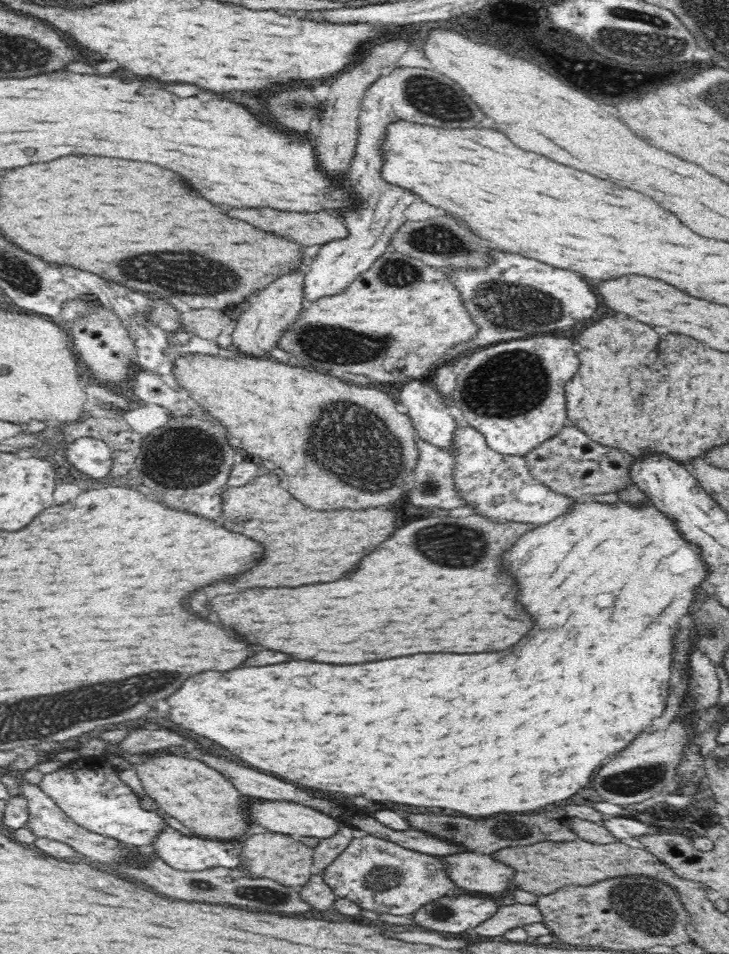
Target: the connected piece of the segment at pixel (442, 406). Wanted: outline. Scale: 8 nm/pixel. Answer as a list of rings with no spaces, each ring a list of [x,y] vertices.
[[[419,379],[402,382],[398,404],[406,408],[418,436],[430,444],[448,451],[457,422],[450,416],[448,401]]]

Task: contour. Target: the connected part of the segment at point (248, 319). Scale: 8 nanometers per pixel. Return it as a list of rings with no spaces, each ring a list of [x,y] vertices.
[[[307,267],[294,268],[286,274],[282,274],[254,294],[251,307],[243,310],[237,318],[236,328],[232,333],[232,349],[239,354],[250,357],[267,357],[268,350],[276,348],[276,342],[280,340],[282,332],[294,322],[294,318],[300,314],[304,304],[304,279]]]

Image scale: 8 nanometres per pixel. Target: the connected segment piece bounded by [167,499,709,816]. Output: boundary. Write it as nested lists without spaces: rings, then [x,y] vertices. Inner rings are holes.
[[[618,499],[616,502],[599,502],[599,501],[573,501],[570,508],[558,516],[547,522],[544,525],[534,525],[532,530],[526,530],[518,542],[502,556],[502,566],[506,568],[506,572],[516,580],[518,586],[518,602],[522,602],[522,606],[526,608],[526,612],[532,616],[534,622],[534,630],[530,630],[516,646],[502,650],[502,652],[482,652],[482,654],[414,654],[414,656],[402,656],[402,658],[390,658],[390,660],[380,660],[380,662],[370,662],[370,664],[358,664],[358,666],[330,666],[330,664],[318,664],[318,662],[284,662],[284,664],[272,664],[272,666],[254,666],[254,668],[238,668],[238,670],[230,670],[230,672],[202,672],[196,674],[194,678],[188,678],[184,682],[184,686],[168,698],[171,710],[167,717],[180,724],[184,730],[192,730],[204,738],[210,738],[218,744],[222,744],[226,750],[230,750],[232,754],[236,754],[238,758],[246,760],[250,766],[260,768],[264,772],[270,772],[274,776],[280,776],[284,780],[308,786],[308,788],[316,788],[316,790],[324,790],[324,792],[340,792],[340,794],[350,794],[350,796],[364,796],[368,800],[390,800],[396,804],[408,804],[408,806],[426,806],[426,808],[448,808],[448,810],[456,810],[468,816],[488,816],[488,814],[500,814],[500,812],[530,812],[530,810],[538,810],[544,808],[548,804],[562,802],[570,796],[574,796],[580,788],[584,788],[590,780],[592,774],[604,764],[606,758],[610,758],[612,754],[620,752],[622,748],[626,748],[640,732],[644,732],[644,728],[648,728],[652,724],[652,716],[660,716],[663,710],[667,707],[666,698],[668,698],[668,688],[670,688],[670,672],[672,672],[672,638],[680,628],[680,618],[684,618],[690,612],[690,606],[694,602],[694,592],[705,578],[709,575],[707,562],[702,558],[702,550],[699,546],[688,542],[682,533],[677,529],[676,523],[668,518],[663,512],[660,512],[653,502],[648,500],[640,503],[628,503]]]

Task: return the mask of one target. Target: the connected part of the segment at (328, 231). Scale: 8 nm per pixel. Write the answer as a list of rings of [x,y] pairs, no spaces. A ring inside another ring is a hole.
[[[234,208],[234,210],[228,210],[226,214],[256,226],[258,230],[272,232],[282,238],[290,238],[304,249],[308,246],[326,244],[336,238],[344,238],[347,234],[346,225],[339,216],[336,218],[336,214],[324,214],[324,212],[298,214],[298,212],[282,212],[282,210],[274,210],[274,208]]]

